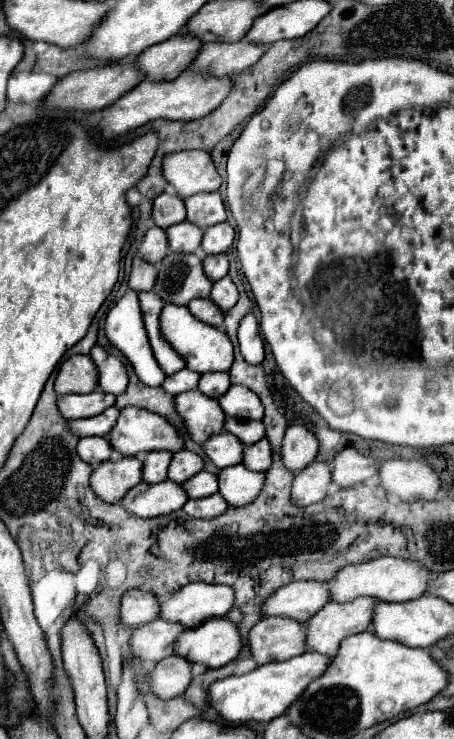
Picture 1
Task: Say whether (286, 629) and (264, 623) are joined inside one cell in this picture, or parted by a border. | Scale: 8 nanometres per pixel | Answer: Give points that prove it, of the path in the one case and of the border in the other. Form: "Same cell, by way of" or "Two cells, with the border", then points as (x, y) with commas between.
Same cell, by way of (275, 623)

